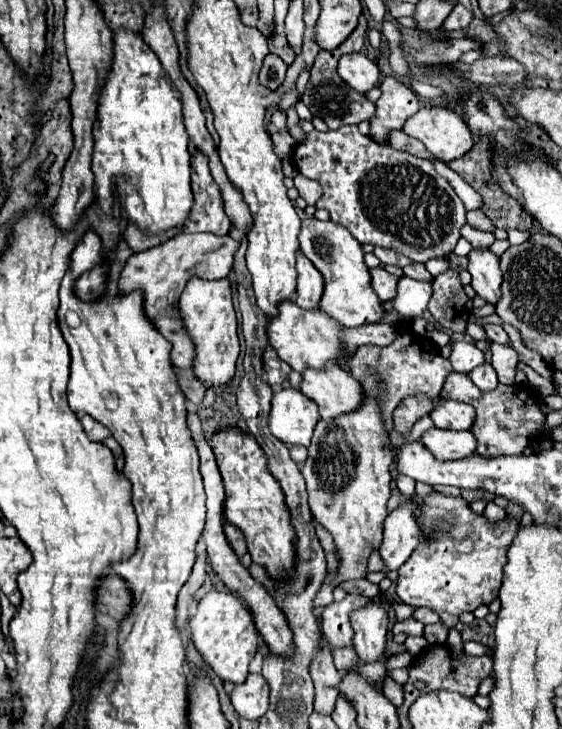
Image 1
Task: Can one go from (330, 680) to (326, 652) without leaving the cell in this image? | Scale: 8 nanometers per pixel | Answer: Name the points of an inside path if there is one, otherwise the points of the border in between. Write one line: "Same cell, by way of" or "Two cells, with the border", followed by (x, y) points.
Same cell, by way of (325, 666)

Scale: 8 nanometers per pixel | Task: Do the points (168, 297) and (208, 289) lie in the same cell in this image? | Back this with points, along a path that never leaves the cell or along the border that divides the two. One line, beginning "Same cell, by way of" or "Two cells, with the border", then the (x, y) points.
Two cells, with the border (189, 334), (180, 314), (179, 301), (190, 278), (199, 276), (206, 280), (219, 280), (228, 277)

